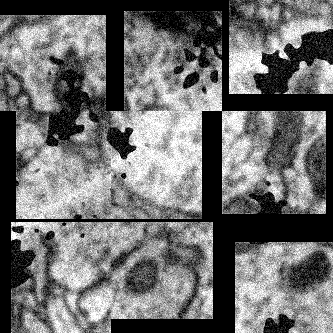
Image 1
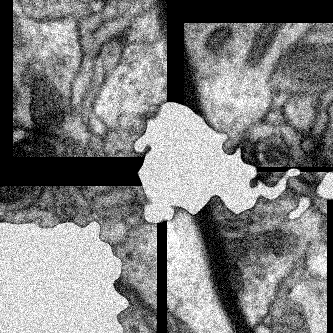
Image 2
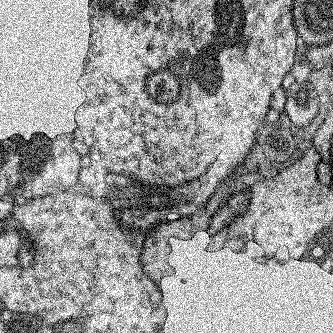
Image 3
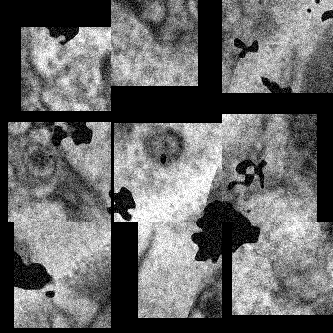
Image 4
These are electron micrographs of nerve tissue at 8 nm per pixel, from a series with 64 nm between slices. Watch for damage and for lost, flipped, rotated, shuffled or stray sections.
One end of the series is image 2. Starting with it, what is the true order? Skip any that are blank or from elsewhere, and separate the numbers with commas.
2, 4, 3, 1

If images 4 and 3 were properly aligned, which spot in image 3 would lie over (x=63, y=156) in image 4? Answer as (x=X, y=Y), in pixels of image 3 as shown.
(x=253, y=141)

